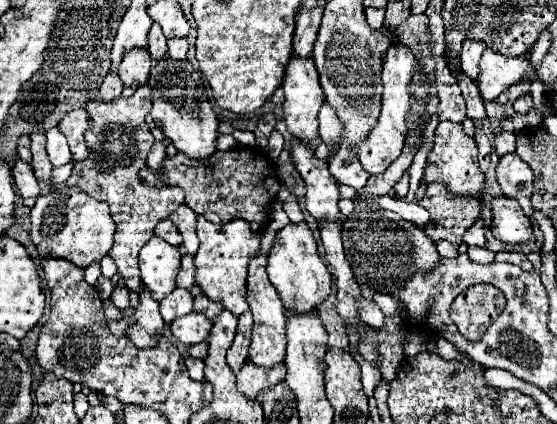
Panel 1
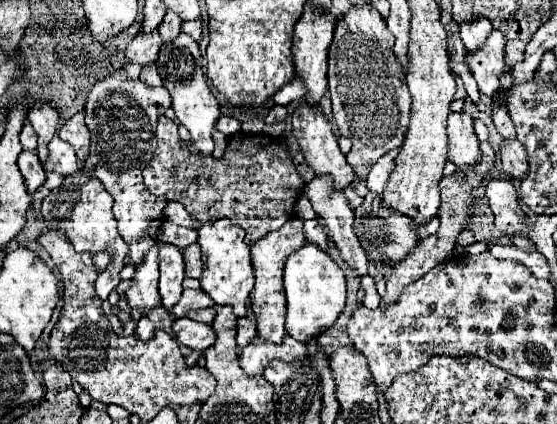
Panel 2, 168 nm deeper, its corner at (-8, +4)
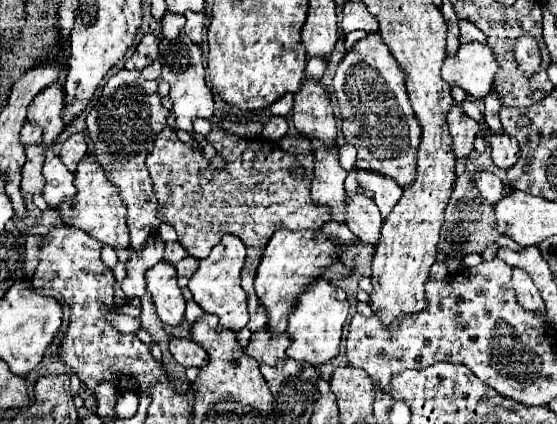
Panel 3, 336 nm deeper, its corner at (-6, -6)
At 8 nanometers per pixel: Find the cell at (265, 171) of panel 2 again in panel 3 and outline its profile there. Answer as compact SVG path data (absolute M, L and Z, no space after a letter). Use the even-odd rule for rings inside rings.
M214 124L206 140L224 158L224 168L212 168L204 158L202 148L198 144L194 146L182 142L176 136L176 128L172 126L166 126L158 134L154 148L146 158L146 166L150 170L154 192L158 198L158 218L162 222L168 222L176 230L178 242L190 256L198 260L206 258L224 234L232 234L244 242L248 250L248 262L242 288L248 294L250 322L244 326L244 330L238 332L238 342L242 346L248 346L250 336L256 330L264 328L268 322L266 308L260 304L254 292L254 276L262 260L260 254L264 252L264 246L278 228L320 228L322 224L330 222L332 216L328 208L316 206L316 202L312 202L310 198L310 182L314 178L312 154L298 154L294 158L292 154L280 150L276 142L266 142L264 138L242 138L224 130L220 124ZM294 162L306 168L306 176L300 180L292 178L288 172Z

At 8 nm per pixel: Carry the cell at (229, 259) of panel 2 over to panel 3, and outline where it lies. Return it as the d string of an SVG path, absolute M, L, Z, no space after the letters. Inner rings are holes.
M226 234L226 236L222 236L220 244L212 248L210 256L200 260L198 272L188 282L188 288L192 290L196 304L204 312L218 316L218 320L220 320L218 332L222 332L222 330L240 332L248 322L246 292L240 286L240 270L244 266L244 258L246 258L246 246L236 236Z

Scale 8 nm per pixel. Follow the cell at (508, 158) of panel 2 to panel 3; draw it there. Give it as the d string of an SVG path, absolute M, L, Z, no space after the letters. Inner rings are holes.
M486 126L486 130L484 130L484 136L486 136L486 140L490 142L490 150L492 150L494 164L496 164L498 168L504 168L504 170L510 168L512 162L516 162L516 158L520 156L516 138L508 136L506 132L496 134L496 132L492 132L488 126Z

